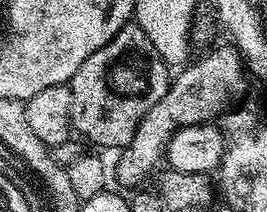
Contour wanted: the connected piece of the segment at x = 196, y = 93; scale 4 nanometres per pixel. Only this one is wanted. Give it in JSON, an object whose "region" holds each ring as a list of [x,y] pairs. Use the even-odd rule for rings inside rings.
{"region":[[[224,42],[221,48],[215,48],[208,50],[213,52],[206,53],[201,60],[193,59],[185,63],[177,71],[181,72],[171,77],[166,94],[162,94],[162,98],[158,98],[158,102],[146,110],[138,130],[134,130],[134,138],[130,138],[125,148],[119,149],[116,168],[114,164],[114,180],[121,184],[121,189],[139,189],[143,185],[140,183],[157,171],[156,163],[165,159],[170,138],[174,138],[179,128],[211,121],[212,116],[218,116],[229,107],[228,99],[231,96],[240,96],[247,90],[250,80],[240,51],[228,42]]]}

